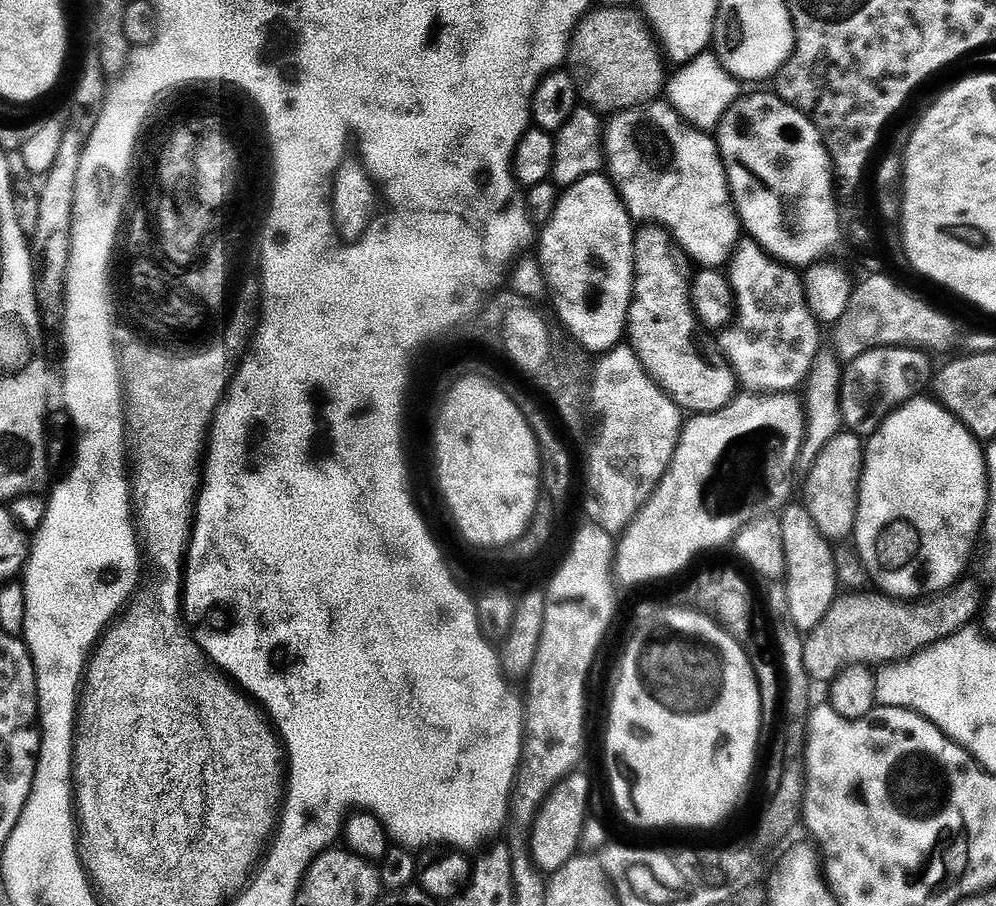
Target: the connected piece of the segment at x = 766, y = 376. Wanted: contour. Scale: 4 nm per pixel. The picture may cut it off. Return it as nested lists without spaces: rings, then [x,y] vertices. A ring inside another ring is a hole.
[[[741,239],[730,261],[730,283],[734,297],[734,319],[719,333],[720,348],[739,387],[752,394],[788,394],[807,381],[816,355],[822,351],[821,325],[812,317],[804,297],[801,277],[787,264],[781,264],[761,248],[757,240]]]

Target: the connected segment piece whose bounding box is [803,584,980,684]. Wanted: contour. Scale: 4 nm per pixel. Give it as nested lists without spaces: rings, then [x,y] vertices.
[[[953,585],[946,592],[939,593],[934,604],[925,602],[899,601],[895,597],[889,597],[880,592],[874,594],[862,594],[860,596],[840,596],[832,604],[826,614],[826,618],[807,635],[803,650],[803,662],[811,679],[820,684],[831,683],[843,666],[891,666],[907,659],[911,659],[917,653],[924,651],[930,646],[953,636],[956,632],[963,631],[971,622],[972,618],[980,610],[980,600],[964,592],[962,585]]]

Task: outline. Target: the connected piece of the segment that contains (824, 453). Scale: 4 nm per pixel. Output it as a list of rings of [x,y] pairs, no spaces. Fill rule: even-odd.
[[[842,430],[818,454],[818,458],[807,469],[808,481],[804,484],[804,497],[802,503],[808,509],[810,518],[814,518],[814,526],[822,530],[822,534],[829,542],[844,540],[856,531],[856,515],[860,505],[860,480],[864,477],[864,450],[866,444],[857,433],[851,430]]]

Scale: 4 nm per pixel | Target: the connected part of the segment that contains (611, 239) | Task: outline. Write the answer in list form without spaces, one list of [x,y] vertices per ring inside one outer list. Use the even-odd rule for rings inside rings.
[[[597,174],[594,176],[587,176],[582,178],[582,182],[570,185],[569,188],[563,189],[561,198],[556,204],[554,214],[550,218],[548,224],[543,225],[540,236],[540,254],[538,253],[538,261],[541,270],[544,272],[544,279],[546,281],[546,288],[549,293],[553,292],[552,300],[556,303],[556,312],[560,315],[560,320],[563,327],[566,329],[567,335],[572,340],[580,344],[581,347],[589,353],[603,354],[609,348],[616,347],[625,339],[626,329],[628,327],[628,311],[632,305],[632,286],[636,283],[636,245],[638,237],[632,233],[634,221],[632,215],[629,214],[628,208],[624,201],[620,199],[620,193],[613,181],[607,175]]]

